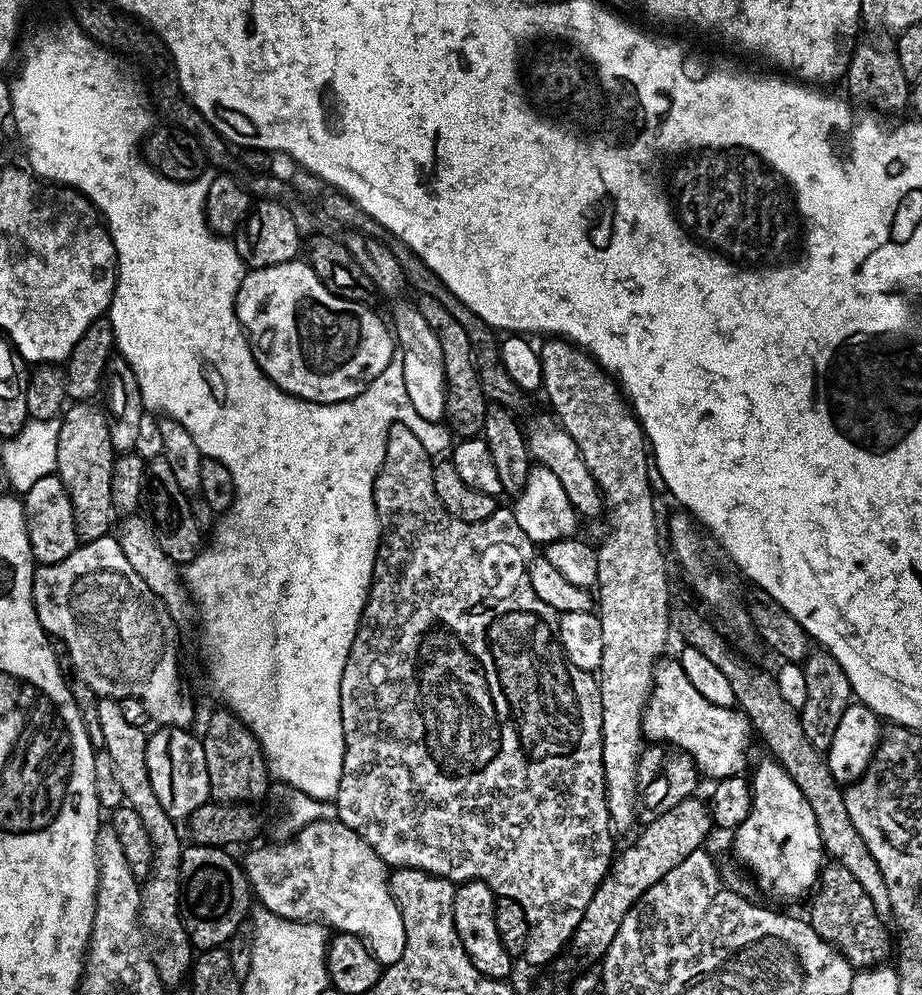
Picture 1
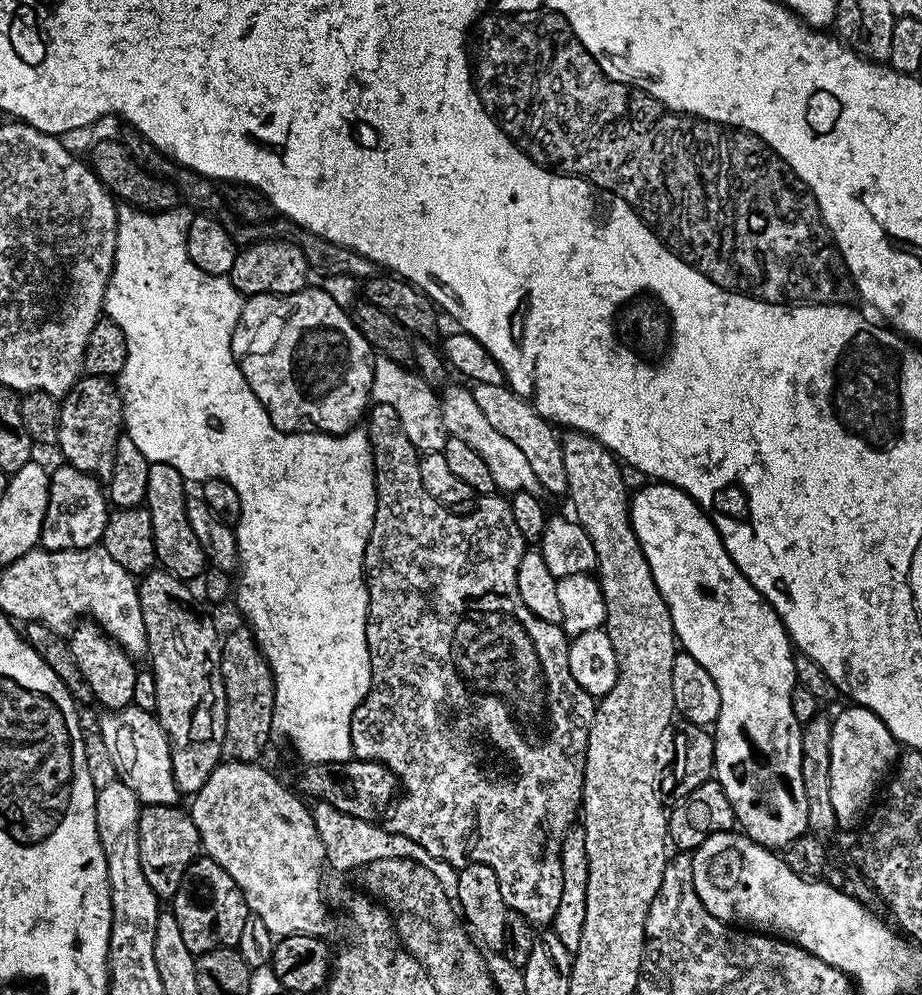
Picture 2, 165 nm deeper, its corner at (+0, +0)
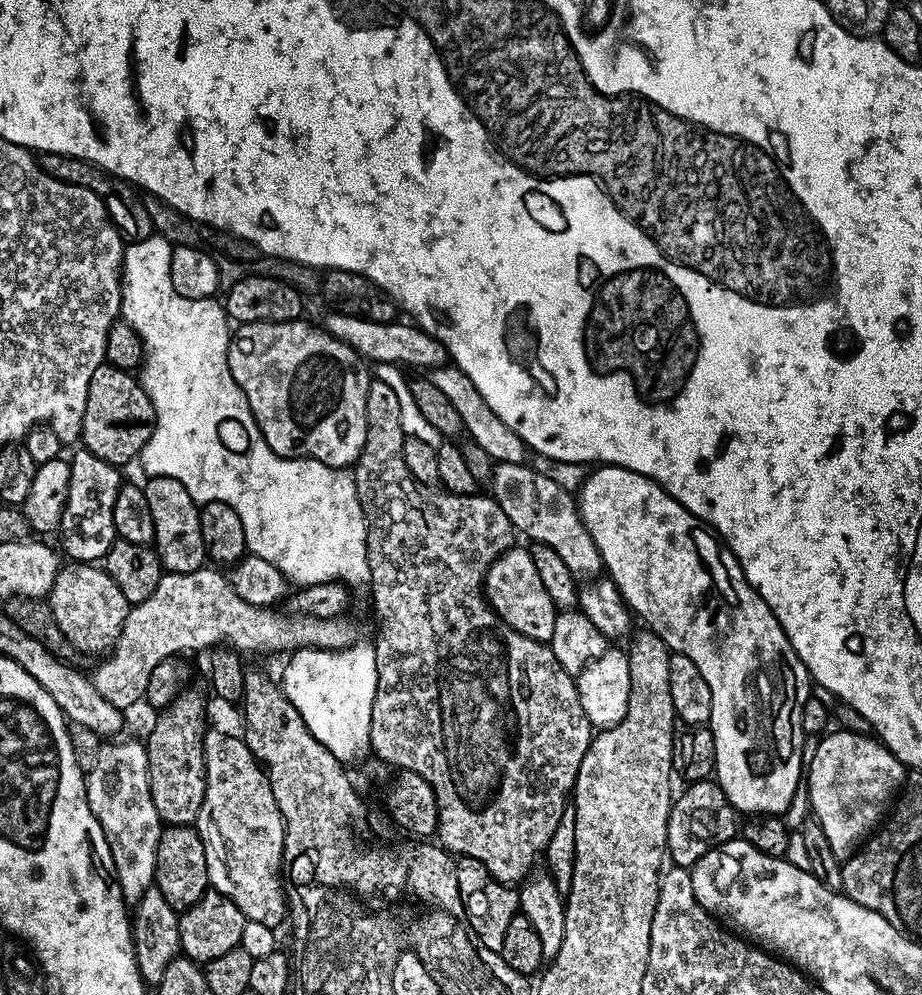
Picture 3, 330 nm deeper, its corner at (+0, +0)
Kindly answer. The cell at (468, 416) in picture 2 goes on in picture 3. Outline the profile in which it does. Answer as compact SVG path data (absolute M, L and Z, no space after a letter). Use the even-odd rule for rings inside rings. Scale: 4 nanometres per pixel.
M497 463L490 483L492 499L498 502L498 506L502 506L506 518L510 518L513 529L519 535L521 532L522 535L529 536L529 541L544 544L550 550L554 550L554 554L558 554L558 558L562 558L562 562L566 562L566 566L570 566L573 576L577 578L583 578L583 576L588 576L584 578L595 577L602 568L600 555L587 530L585 530L584 523L580 521L580 509L574 501L573 493L571 496L558 481L551 480L546 473L535 472L534 469L528 467L524 464Z

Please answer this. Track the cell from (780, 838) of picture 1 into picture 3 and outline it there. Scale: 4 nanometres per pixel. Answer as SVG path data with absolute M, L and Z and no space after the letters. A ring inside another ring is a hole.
M600 466L589 472L592 473L585 478L584 485L580 488L580 496L578 492L580 521L584 523L585 530L598 550L600 563L607 579L614 581L616 589L620 592L620 597L624 599L629 609L639 619L641 616L648 623L645 625L657 636L661 636L672 652L680 652L683 656L688 656L690 662L694 662L694 666L698 666L702 678L706 678L706 686L710 686L710 698L712 699L710 727L714 734L714 750L716 751L716 771L714 773L716 783L720 785L737 813L755 814L762 817L784 814L791 804L791 799L794 798L795 788L802 783L802 769L806 764L803 760L803 742L806 733L802 726L803 704L810 697L810 691L808 691L810 677L806 666L798 658L794 646L790 646L784 628L778 622L778 618L774 618L770 606L749 586L748 579L740 569L736 556L721 543L715 531L709 530L697 516L687 512L661 484L655 484L642 474L615 466Z

